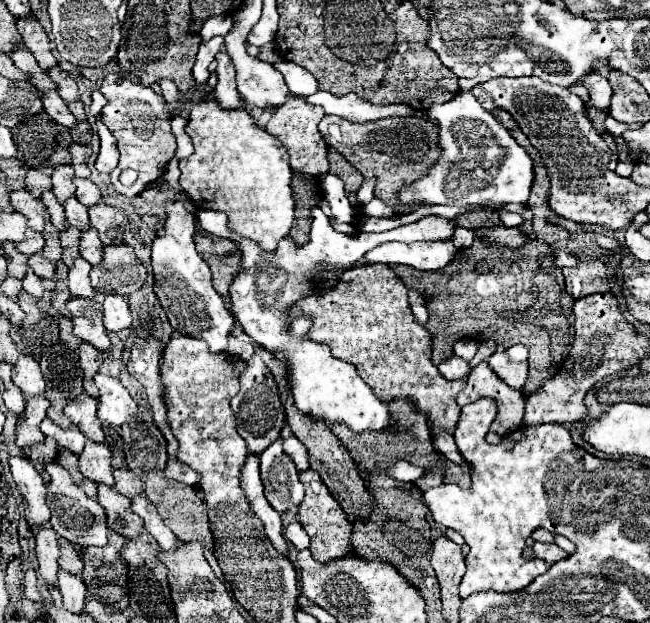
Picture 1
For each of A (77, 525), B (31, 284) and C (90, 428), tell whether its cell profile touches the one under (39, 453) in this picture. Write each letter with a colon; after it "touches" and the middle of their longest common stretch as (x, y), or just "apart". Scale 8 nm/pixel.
A: touches (47, 464)
B: apart
C: apart

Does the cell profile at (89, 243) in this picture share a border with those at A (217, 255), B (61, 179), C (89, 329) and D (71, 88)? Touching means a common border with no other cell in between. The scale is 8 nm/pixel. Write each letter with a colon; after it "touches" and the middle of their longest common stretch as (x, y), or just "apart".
A: apart
B: apart
C: apart
D: apart

